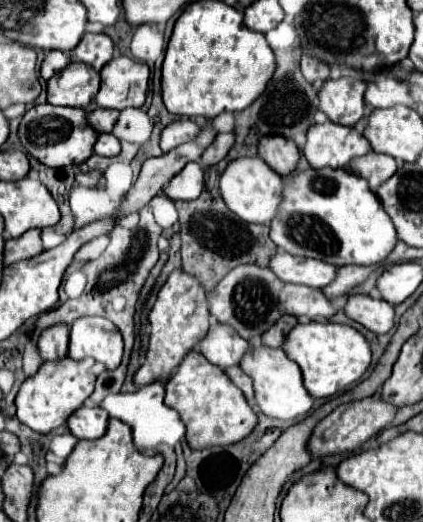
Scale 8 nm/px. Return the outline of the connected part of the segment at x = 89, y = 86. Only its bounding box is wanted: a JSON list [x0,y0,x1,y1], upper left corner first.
[48,63,100,109]

